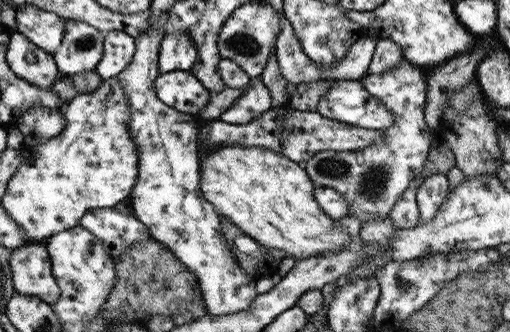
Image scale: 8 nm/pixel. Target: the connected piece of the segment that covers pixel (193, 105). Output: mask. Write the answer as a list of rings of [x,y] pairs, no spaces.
[[[190,70],[160,74],[155,79],[155,91],[165,104],[185,114],[199,114],[212,94]]]

